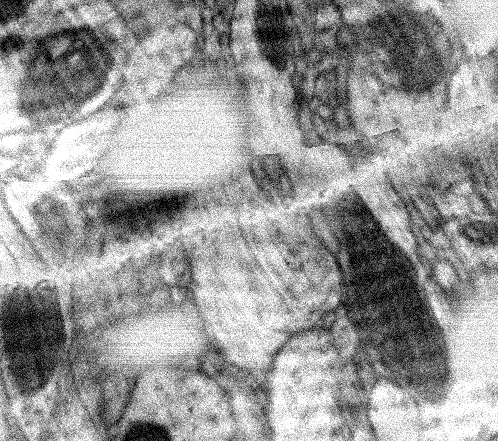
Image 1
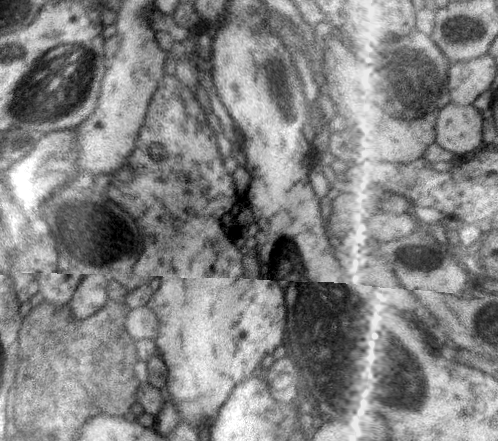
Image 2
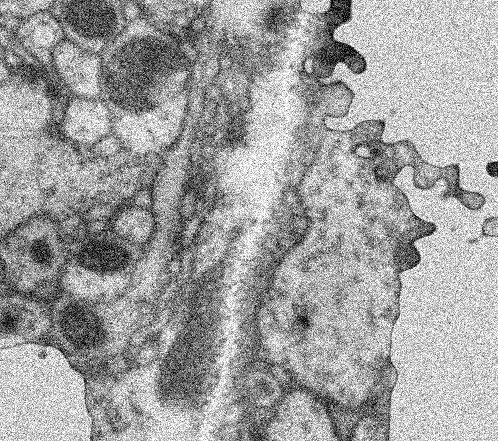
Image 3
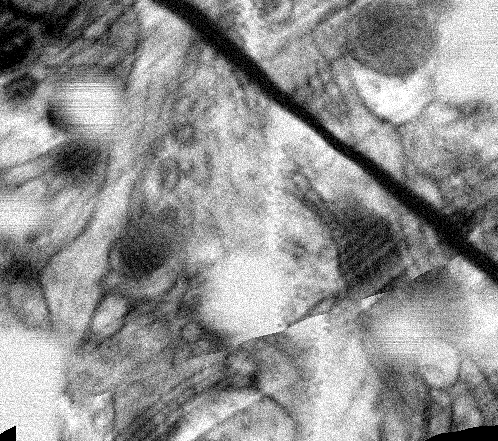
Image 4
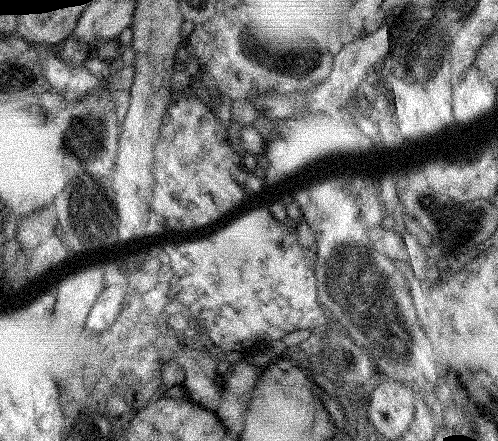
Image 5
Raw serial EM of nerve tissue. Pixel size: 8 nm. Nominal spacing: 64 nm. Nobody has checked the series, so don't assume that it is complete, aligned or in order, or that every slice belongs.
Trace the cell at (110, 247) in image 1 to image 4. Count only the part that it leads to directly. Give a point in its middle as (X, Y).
(107, 319)

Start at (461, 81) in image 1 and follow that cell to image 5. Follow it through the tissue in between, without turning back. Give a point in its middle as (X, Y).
(474, 106)

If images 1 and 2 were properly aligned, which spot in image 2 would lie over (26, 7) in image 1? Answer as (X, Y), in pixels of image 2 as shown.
(33, 17)

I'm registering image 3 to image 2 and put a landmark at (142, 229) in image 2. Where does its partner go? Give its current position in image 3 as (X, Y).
(389, 240)

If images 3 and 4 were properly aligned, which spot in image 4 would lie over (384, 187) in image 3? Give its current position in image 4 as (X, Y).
(186, 148)

